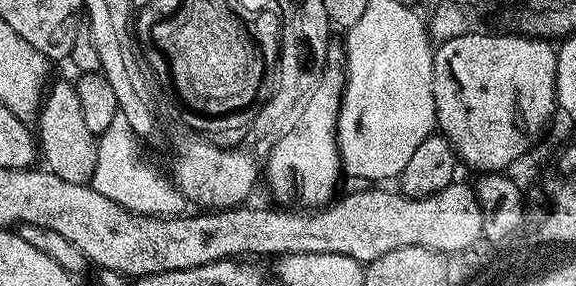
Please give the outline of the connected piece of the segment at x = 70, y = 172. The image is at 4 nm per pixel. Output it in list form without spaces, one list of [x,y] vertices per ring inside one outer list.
[[[56,82],[47,87],[38,111],[40,134],[38,130],[38,154],[43,165],[58,180],[67,180],[69,184],[89,185],[94,176],[98,161],[97,135],[86,128],[86,119],[82,116],[82,104],[78,104],[78,92],[69,82]]]

